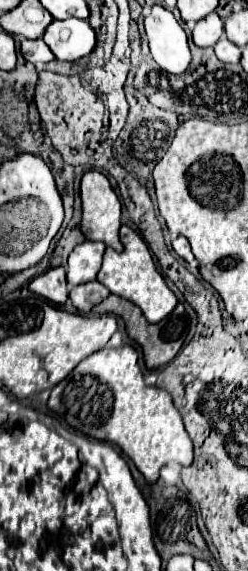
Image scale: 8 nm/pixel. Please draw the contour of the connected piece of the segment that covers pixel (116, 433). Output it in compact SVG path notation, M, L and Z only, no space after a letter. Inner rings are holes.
M128 344L120 348L106 346L82 360L70 376L52 388L48 408L60 414L74 430L120 446L150 484L158 480L160 468L168 462L192 464L192 442L172 396L166 390L144 384L138 354Z

